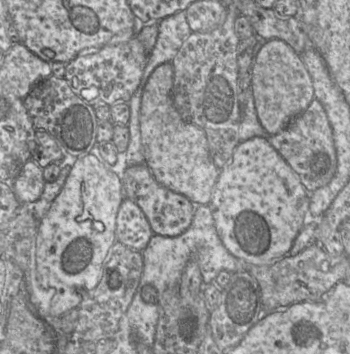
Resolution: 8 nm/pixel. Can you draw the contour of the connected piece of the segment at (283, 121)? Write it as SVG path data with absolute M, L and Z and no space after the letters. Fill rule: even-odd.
M280 39L267 40L255 55L251 88L258 119L269 135L283 130L314 98L312 80L300 55Z

